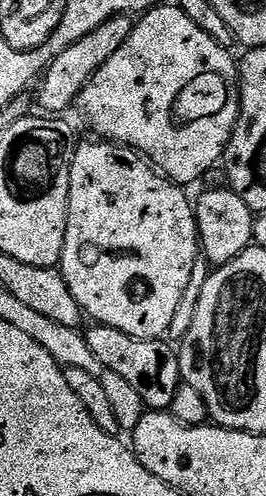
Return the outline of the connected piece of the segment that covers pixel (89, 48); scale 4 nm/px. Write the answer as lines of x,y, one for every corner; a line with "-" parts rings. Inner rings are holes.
113,16
108,18
108,22
96,26
90,34
84,34
84,38
80,38
78,42
72,42
72,46
68,46
64,54
60,54
46,67
37,85
39,86
38,100
36,96
37,107
39,104
42,107
39,109
46,114
62,114
65,113
62,112
65,108
73,109
86,83
96,75
100,66
104,66
108,58
112,58
112,54
116,54
116,50
120,50
120,46
124,46
124,42
128,42
134,26
135,21
130,16

